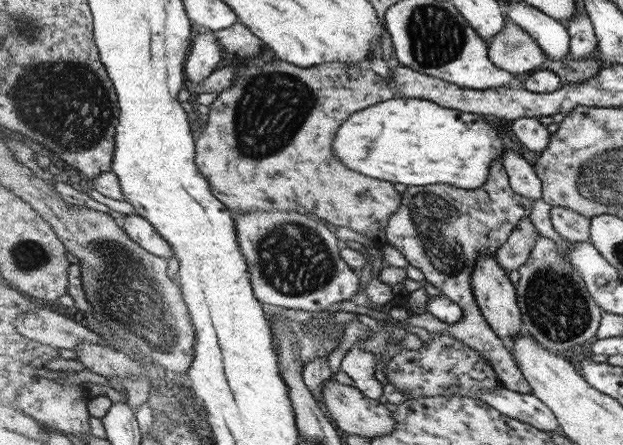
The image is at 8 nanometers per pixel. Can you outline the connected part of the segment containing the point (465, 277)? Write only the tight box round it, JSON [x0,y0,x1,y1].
[386,160,533,394]

